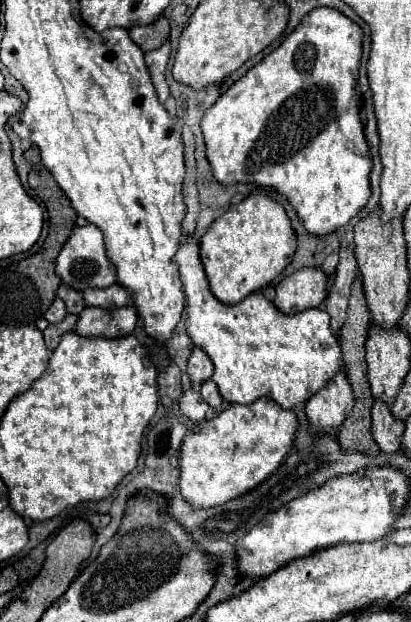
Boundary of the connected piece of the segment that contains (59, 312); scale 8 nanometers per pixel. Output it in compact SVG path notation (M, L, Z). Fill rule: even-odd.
M53 298L51 306L47 308L47 312L43 314L43 318L49 322L49 324L59 324L63 318L65 318L67 310L65 310L65 304L61 298Z

